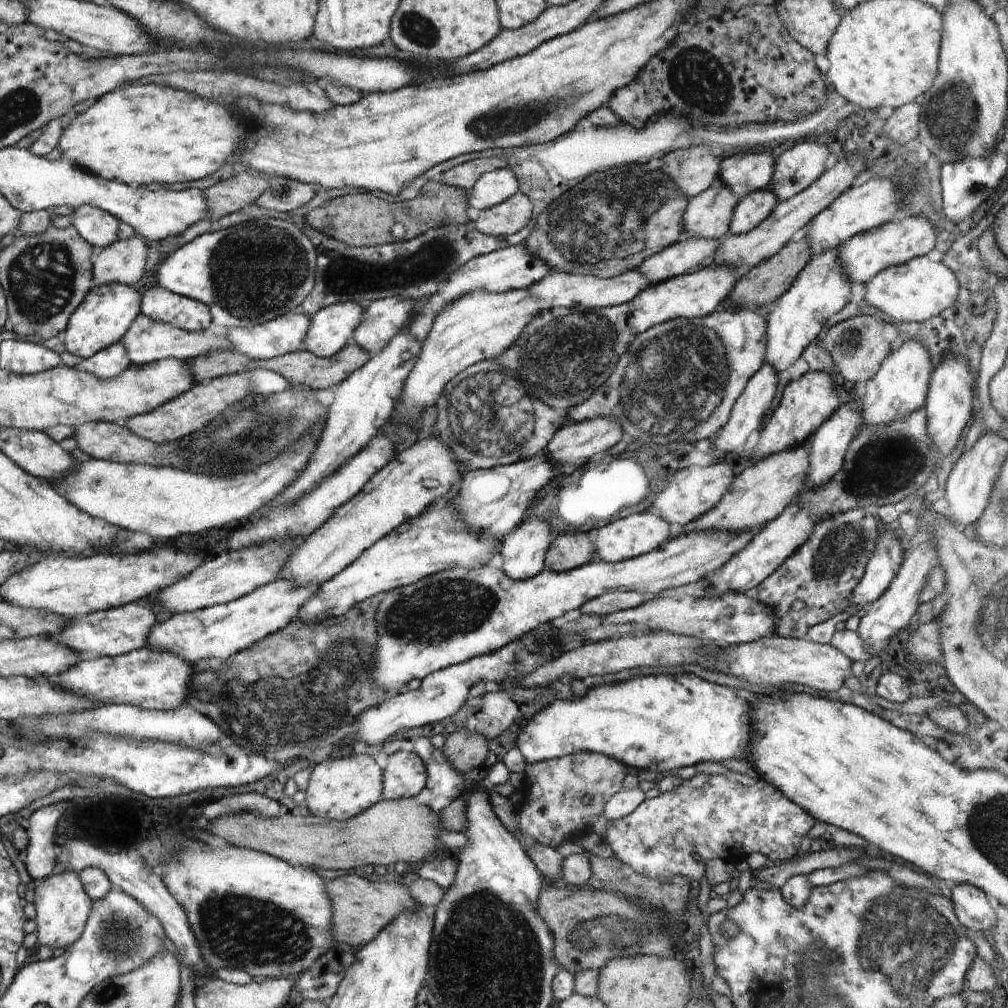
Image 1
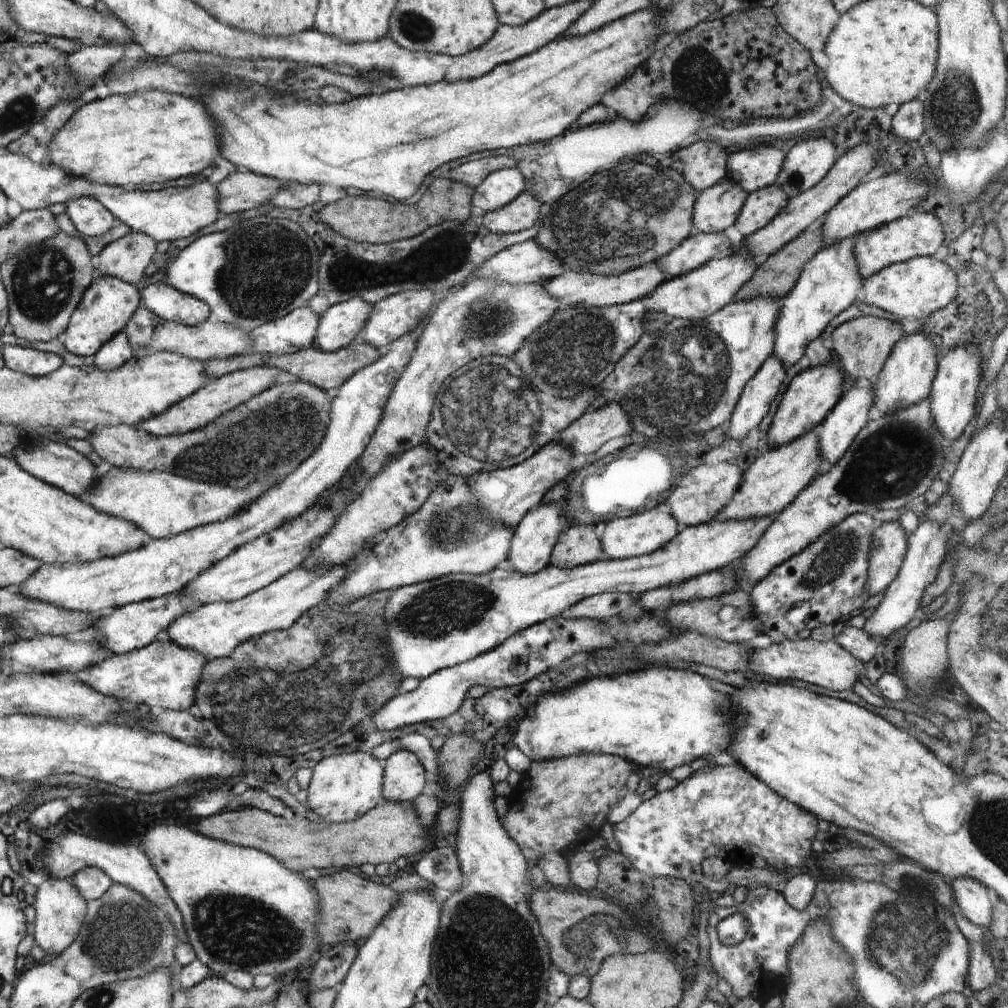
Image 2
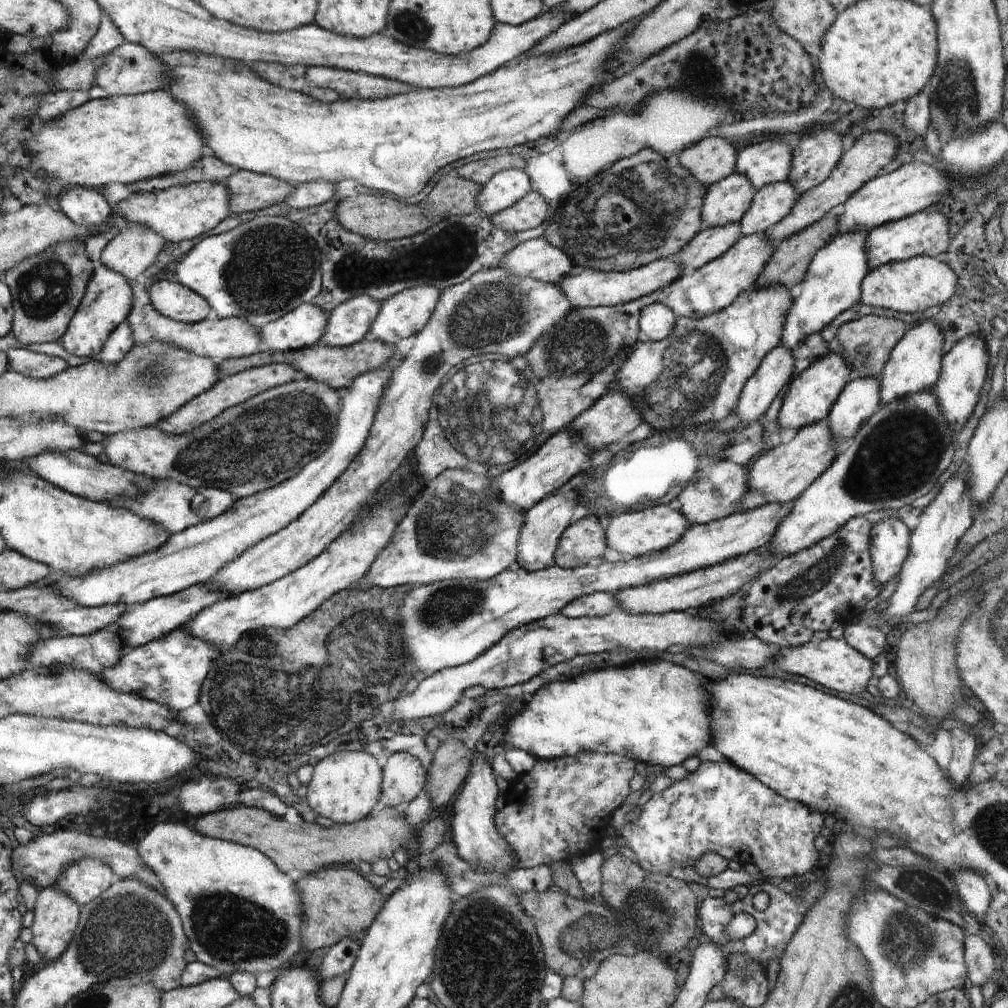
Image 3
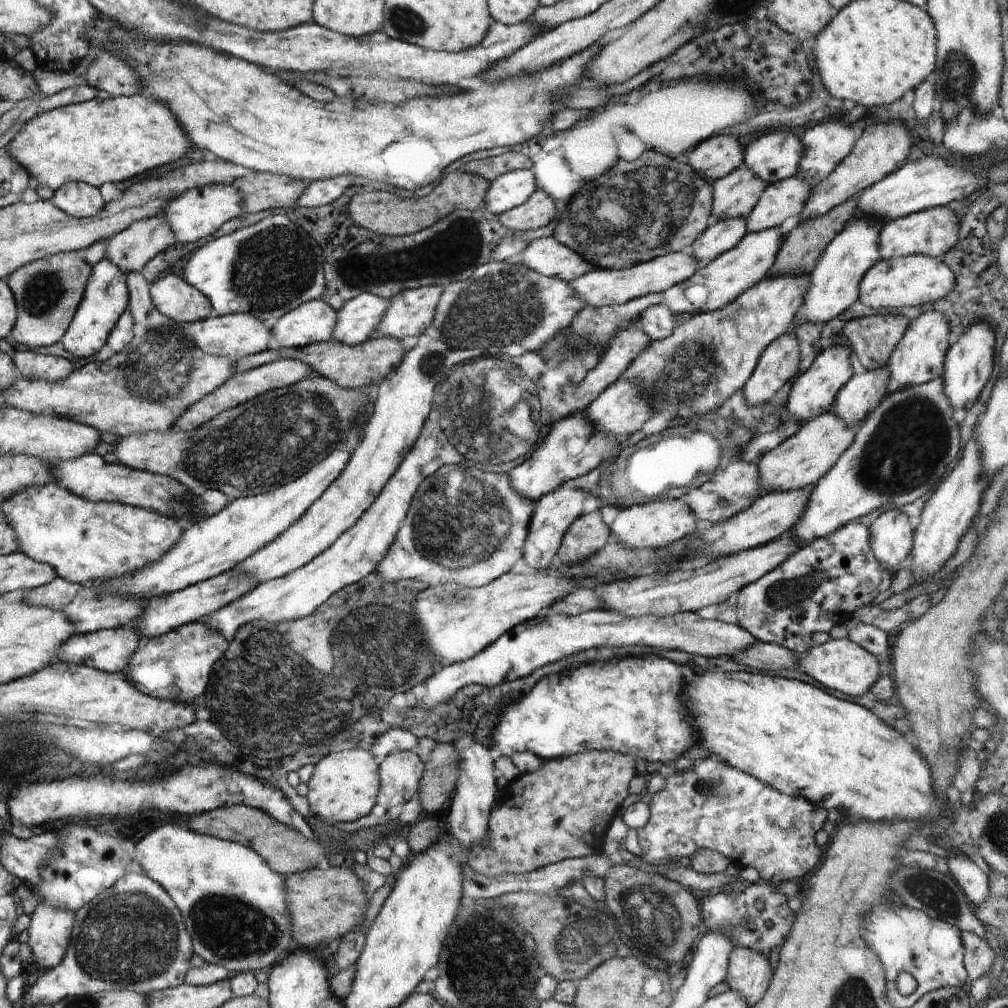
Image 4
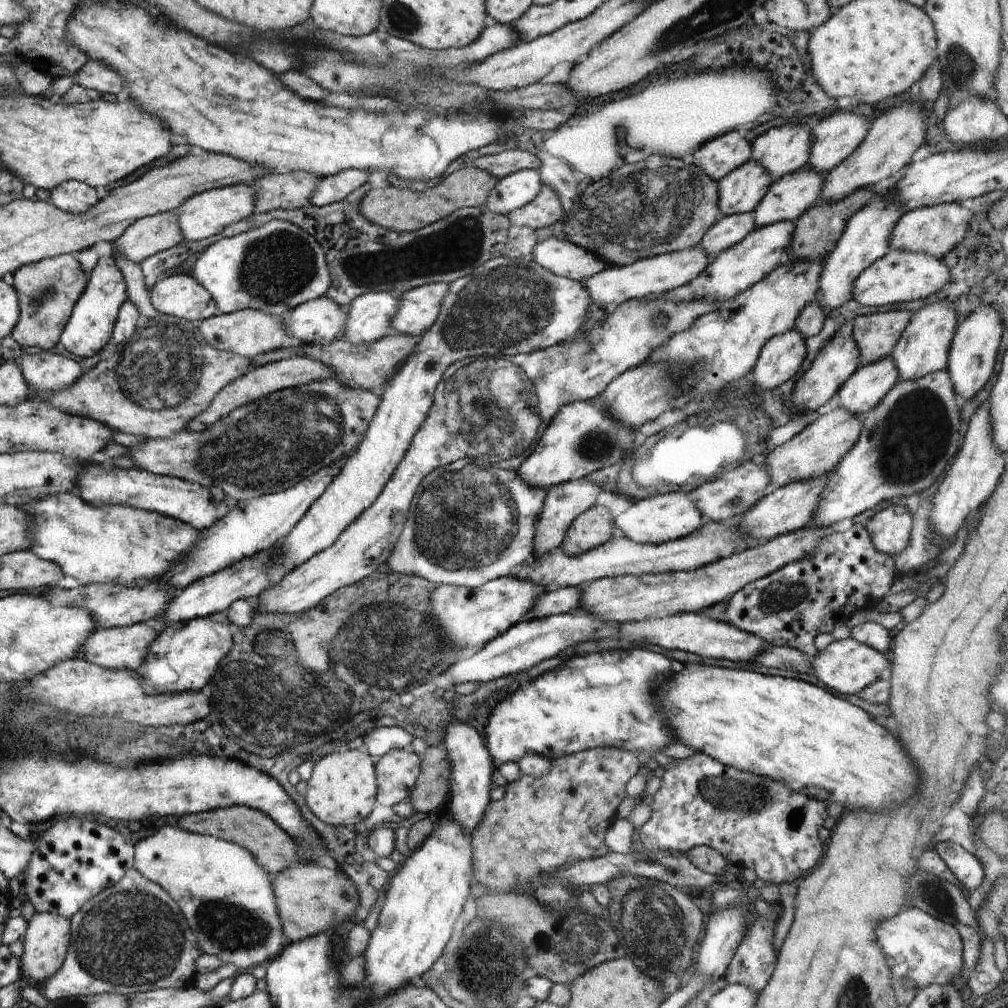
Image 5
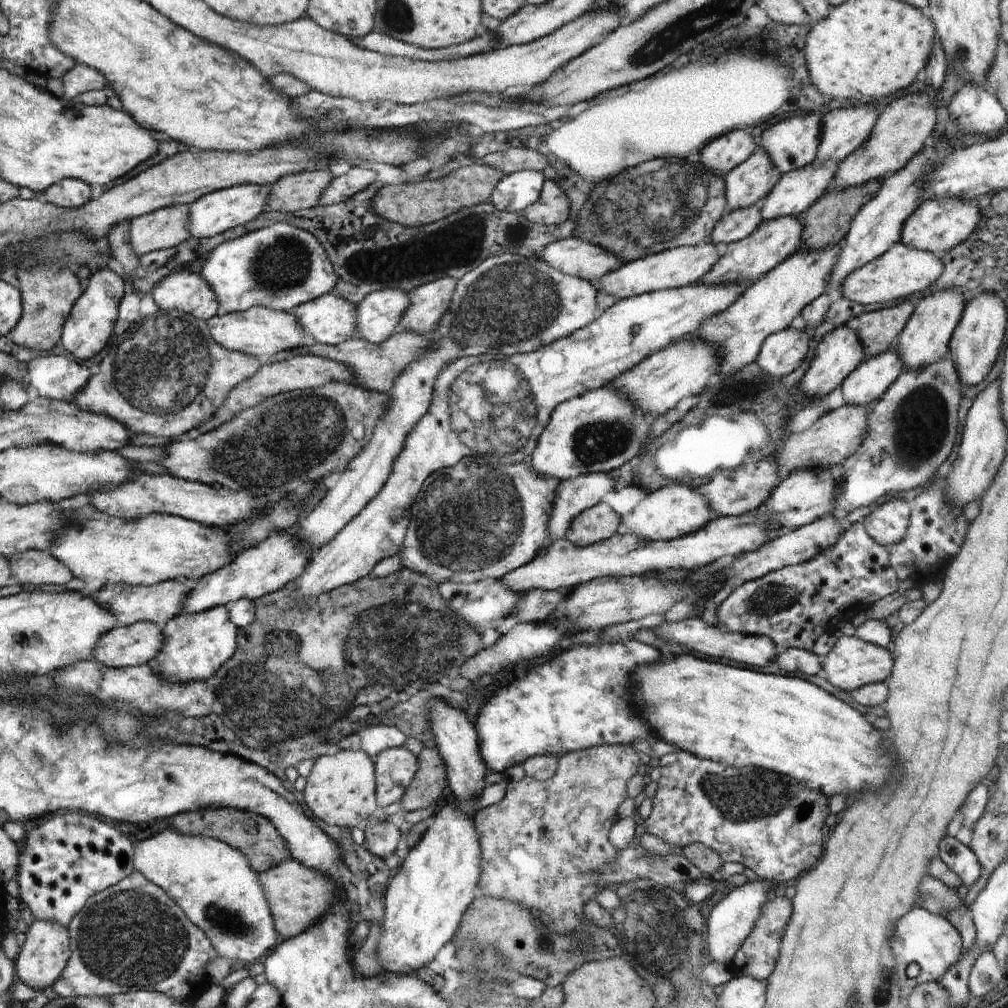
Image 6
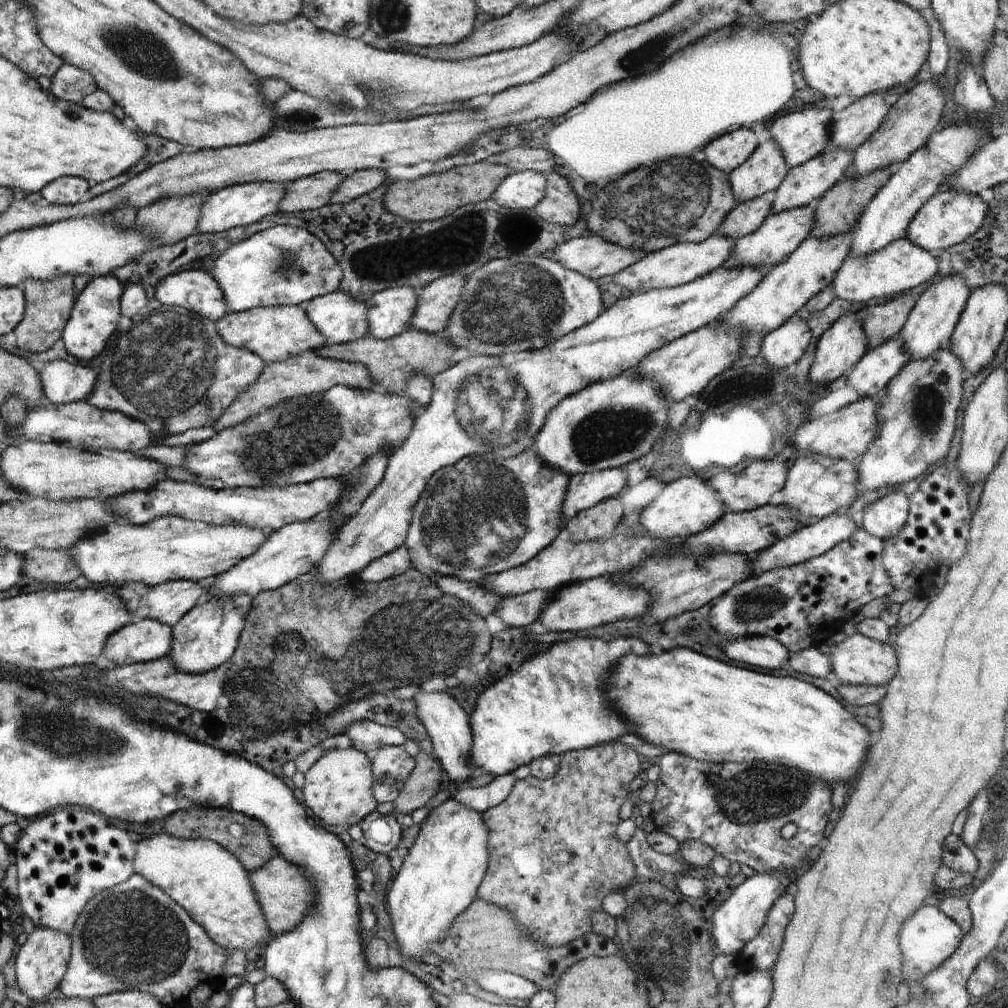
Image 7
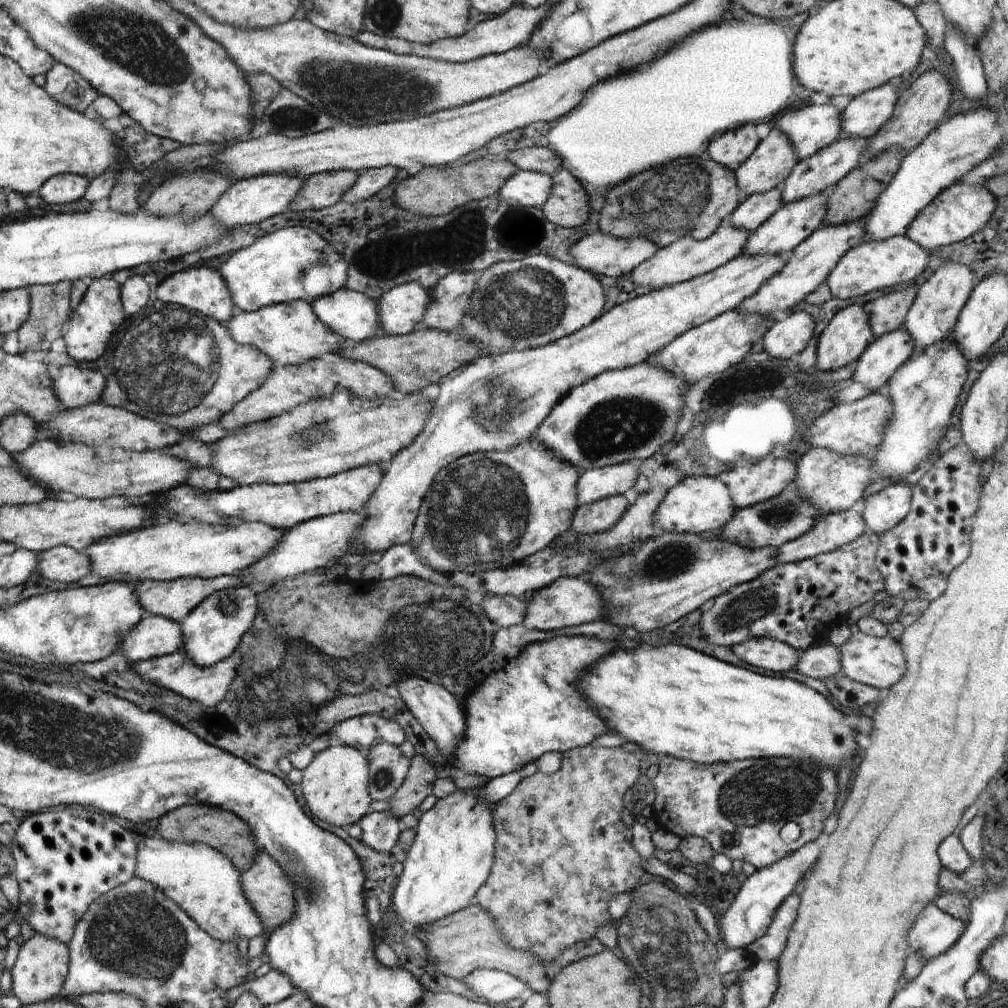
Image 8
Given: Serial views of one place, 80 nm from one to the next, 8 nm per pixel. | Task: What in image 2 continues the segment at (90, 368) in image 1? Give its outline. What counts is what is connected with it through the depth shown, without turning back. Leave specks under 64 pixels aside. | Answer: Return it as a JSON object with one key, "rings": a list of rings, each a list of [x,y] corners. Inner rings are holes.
{"rings":[[[122,330],[116,336],[110,337],[100,352],[88,359],[87,363],[96,366],[102,372],[108,372],[126,364],[132,355],[132,346],[126,338],[126,333]]]}

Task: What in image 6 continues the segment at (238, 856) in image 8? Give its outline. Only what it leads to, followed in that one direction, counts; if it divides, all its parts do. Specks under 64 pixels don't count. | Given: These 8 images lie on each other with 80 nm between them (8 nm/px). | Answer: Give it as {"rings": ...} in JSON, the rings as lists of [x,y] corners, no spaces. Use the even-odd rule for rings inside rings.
{"rings":[[[219,806],[215,809],[204,809],[200,812],[180,813],[171,818],[169,822],[170,828],[183,835],[202,835],[218,839],[241,851],[255,873],[264,872],[291,856],[286,843],[270,820],[256,813]]]}

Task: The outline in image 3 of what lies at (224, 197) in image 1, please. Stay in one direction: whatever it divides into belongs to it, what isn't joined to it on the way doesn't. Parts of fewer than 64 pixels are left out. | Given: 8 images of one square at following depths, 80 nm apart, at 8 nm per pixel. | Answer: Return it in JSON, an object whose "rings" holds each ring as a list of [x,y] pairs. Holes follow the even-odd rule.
{"rings":[[[244,169],[235,170],[224,185],[229,189],[229,203],[234,215],[284,203],[295,189],[293,184],[275,176]]]}

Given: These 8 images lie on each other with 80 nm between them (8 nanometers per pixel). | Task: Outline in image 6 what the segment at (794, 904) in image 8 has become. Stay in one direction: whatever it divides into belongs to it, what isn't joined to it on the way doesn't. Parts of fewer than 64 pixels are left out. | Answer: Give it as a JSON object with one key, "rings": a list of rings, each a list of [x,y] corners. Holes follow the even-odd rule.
{"rings":[[[779,895],[773,900],[768,899],[762,907],[762,914],[756,921],[754,928],[743,940],[742,946],[738,949],[732,960],[733,972],[736,975],[746,975],[766,982],[767,978],[774,970],[775,962],[779,955],[781,938],[786,925],[792,916],[793,904],[790,899]]]}

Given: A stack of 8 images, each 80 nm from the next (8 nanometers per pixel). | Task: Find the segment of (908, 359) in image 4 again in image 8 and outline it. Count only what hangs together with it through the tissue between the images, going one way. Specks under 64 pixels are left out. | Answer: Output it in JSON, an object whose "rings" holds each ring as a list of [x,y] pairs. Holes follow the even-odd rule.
{"rings":[[[945,262],[920,286],[904,323],[904,328],[915,340],[917,351],[924,350],[939,340],[952,338],[954,325],[975,284],[975,276],[970,265]]]}

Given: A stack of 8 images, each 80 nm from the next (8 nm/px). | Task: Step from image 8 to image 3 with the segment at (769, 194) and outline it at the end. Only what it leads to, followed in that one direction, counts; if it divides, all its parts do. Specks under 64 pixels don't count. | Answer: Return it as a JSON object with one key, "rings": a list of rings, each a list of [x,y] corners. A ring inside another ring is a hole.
{"rings":[[[739,222],[702,228],[681,252],[674,257],[686,273],[695,271],[707,262],[728,252],[736,244],[741,234],[743,232]]]}

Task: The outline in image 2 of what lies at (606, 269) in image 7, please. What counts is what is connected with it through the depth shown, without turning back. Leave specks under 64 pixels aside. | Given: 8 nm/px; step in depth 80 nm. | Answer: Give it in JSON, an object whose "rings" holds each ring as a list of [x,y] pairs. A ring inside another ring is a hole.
{"rings":[[[534,239],[494,254],[478,270],[476,278],[494,278],[508,284],[540,284],[550,282],[565,272],[556,254],[540,248]]]}

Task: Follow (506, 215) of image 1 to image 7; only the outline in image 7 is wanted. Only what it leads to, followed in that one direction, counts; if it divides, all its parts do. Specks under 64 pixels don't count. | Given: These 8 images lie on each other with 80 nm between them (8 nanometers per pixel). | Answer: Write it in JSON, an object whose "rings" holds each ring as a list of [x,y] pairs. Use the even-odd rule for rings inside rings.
{"rings":[[[558,171],[547,176],[545,194],[533,208],[537,216],[553,225],[572,226],[581,216],[580,201],[570,181]]]}

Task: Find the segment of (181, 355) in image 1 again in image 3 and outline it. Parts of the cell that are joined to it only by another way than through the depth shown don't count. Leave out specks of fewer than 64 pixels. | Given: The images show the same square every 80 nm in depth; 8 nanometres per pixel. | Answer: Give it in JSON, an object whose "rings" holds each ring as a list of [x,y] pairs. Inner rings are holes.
{"rings":[[[136,280],[133,286],[134,306],[128,316],[127,324],[133,332],[135,343],[145,343],[150,339],[166,341],[171,345],[182,347],[185,351],[208,357],[216,362],[236,357],[247,357],[266,350],[266,341],[260,333],[247,322],[238,317],[224,317],[223,319],[205,319],[197,323],[183,323],[160,314],[149,299],[149,285],[145,280]]]}

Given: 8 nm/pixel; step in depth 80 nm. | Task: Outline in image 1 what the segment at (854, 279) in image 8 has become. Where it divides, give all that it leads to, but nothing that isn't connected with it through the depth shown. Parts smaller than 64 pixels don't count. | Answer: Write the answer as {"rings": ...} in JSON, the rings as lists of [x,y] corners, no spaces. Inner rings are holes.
{"rings":[[[925,255],[876,274],[866,283],[865,300],[895,321],[922,323],[953,306],[959,292],[956,276],[942,262],[933,262]]]}

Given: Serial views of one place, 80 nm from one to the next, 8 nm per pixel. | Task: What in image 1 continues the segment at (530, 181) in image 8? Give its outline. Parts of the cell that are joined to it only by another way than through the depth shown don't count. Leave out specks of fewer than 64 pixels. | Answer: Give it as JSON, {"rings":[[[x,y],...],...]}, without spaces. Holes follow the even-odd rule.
{"rings":[[[497,169],[482,174],[467,194],[467,204],[476,210],[492,208],[519,192],[516,176],[510,169]]]}

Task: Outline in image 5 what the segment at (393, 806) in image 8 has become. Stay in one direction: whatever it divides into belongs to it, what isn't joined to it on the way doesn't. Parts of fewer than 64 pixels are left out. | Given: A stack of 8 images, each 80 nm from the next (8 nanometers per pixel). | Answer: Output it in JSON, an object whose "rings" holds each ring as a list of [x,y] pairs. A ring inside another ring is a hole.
{"rings":[[[443,745],[430,746],[421,756],[422,770],[408,802],[416,813],[431,815],[451,792],[450,756]]]}

